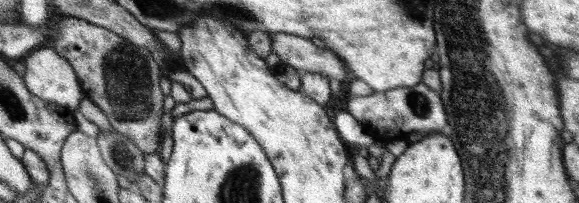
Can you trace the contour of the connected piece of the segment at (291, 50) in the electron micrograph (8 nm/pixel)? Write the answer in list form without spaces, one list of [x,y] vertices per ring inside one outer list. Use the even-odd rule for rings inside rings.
[[[272,34],[272,52],[284,62],[305,72],[318,73],[337,81],[347,81],[348,67],[332,50],[321,49],[309,38],[293,34]]]

